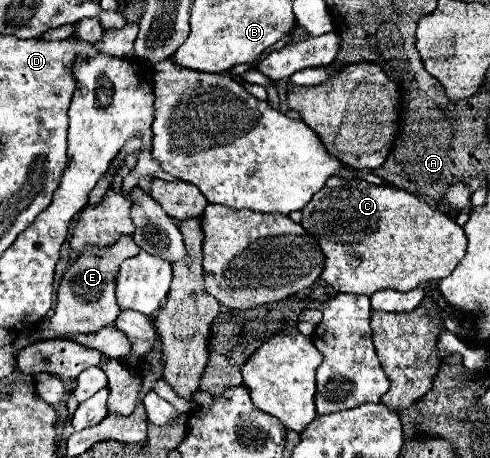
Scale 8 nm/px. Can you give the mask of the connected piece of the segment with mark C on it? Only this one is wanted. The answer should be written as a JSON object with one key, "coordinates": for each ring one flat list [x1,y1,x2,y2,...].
{"coordinates":[[330,177,326,187,322,187,322,191,318,191,318,195,314,195,314,199,310,199,310,203,302,209,302,227,314,235,326,257,318,283,330,285,338,293,358,293,368,297,380,289,390,287,410,291,424,281,440,281,448,277,466,255,468,245,464,229,444,211,408,191,390,185,372,185,364,179]]}

